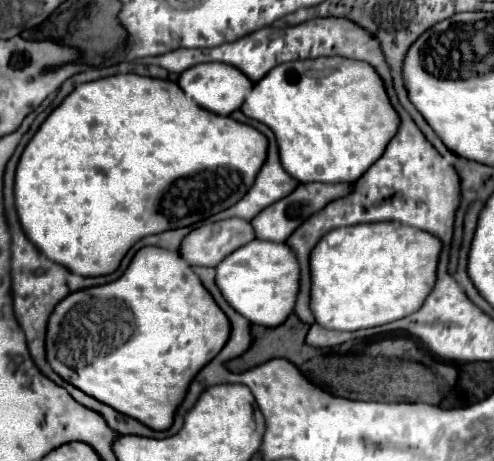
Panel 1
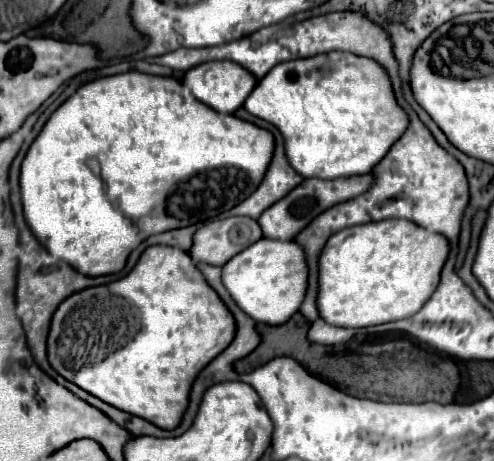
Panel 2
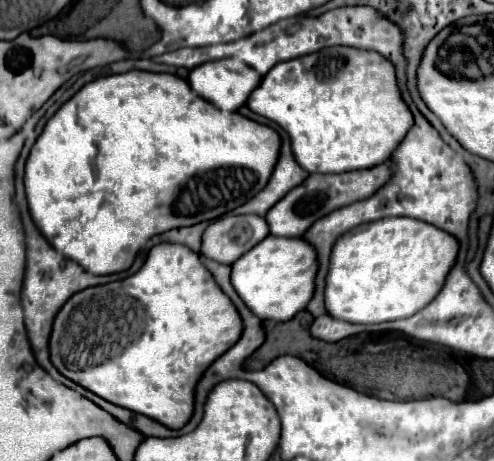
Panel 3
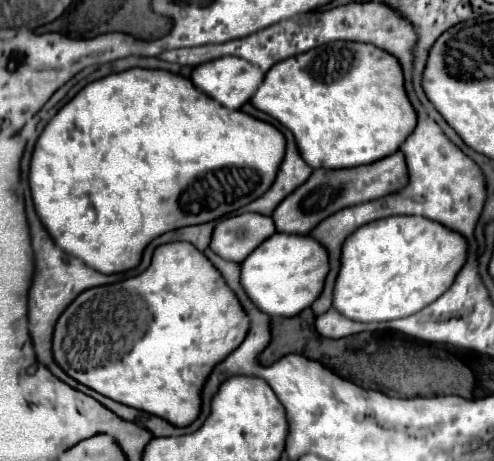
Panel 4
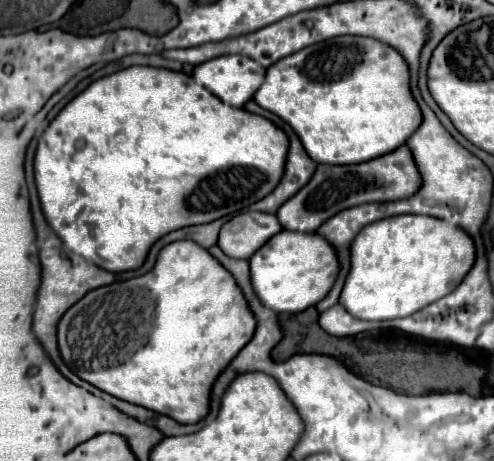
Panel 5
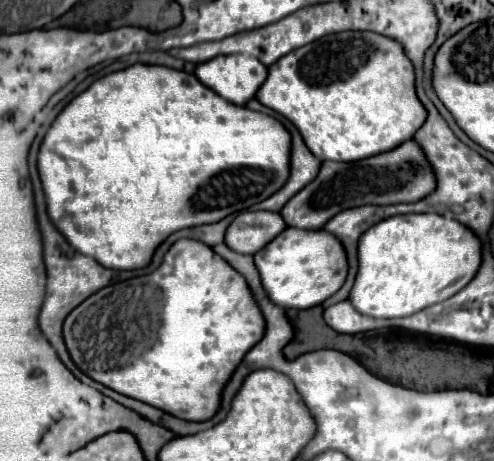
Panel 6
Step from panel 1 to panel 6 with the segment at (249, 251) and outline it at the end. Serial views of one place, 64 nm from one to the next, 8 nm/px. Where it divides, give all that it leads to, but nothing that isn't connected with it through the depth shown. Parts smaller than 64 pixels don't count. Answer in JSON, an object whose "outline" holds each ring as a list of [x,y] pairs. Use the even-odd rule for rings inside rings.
{"outline":[[[286,228],[266,248],[254,254],[262,286],[270,300],[284,308],[312,308],[336,294],[348,276],[348,258],[340,240],[324,230]]]}

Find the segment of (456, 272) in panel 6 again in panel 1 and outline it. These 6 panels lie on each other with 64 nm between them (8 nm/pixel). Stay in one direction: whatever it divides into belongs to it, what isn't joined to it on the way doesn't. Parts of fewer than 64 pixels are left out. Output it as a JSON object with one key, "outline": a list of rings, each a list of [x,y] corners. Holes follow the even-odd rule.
{"outline":[[[372,222],[344,226],[328,232],[310,256],[312,270],[312,298],[310,308],[320,326],[328,330],[360,330],[382,326],[416,312],[432,292],[436,282],[438,258],[442,252],[442,242],[424,230],[400,222]]]}

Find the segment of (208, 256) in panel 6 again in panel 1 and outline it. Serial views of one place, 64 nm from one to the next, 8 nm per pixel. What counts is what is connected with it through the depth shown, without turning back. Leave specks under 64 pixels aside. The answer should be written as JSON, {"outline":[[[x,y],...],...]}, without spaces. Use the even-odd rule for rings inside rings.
{"outline":[[[146,246],[138,250],[128,270],[118,280],[72,292],[54,308],[48,320],[46,356],[52,370],[72,386],[122,414],[140,420],[152,430],[168,430],[192,378],[222,350],[228,338],[228,316],[200,284],[200,278],[192,272],[188,262],[178,252]],[[92,296],[124,300],[124,304],[132,308],[132,316],[136,316],[136,332],[132,332],[132,340],[120,344],[116,352],[96,356],[88,368],[68,368],[68,364],[60,364],[60,356],[56,356],[56,332],[60,332],[64,312],[68,312],[76,300],[92,300]]]}

